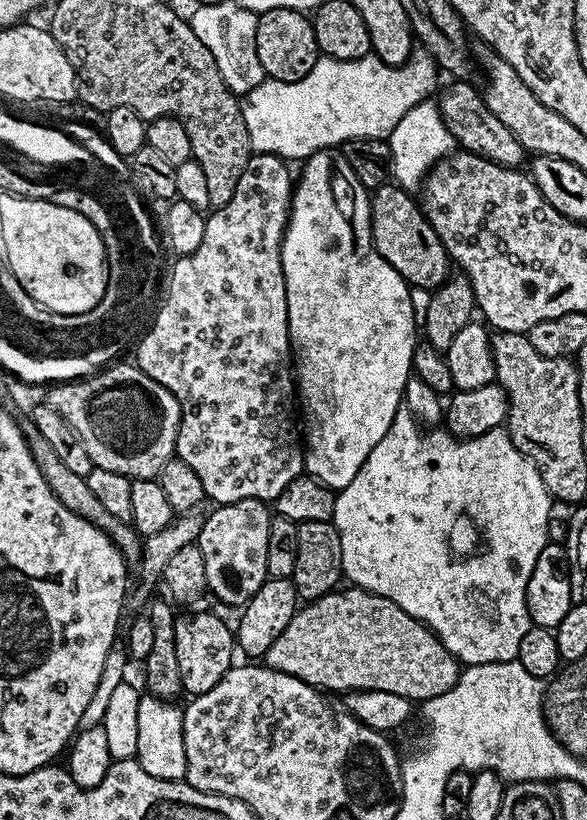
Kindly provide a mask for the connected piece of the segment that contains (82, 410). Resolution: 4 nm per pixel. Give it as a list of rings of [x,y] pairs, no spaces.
[[[135,363],[116,364],[105,367],[95,374],[77,378],[71,382],[60,382],[46,396],[46,402],[82,438],[82,446],[86,446],[86,454],[90,454],[93,468],[114,470],[114,474],[122,474],[132,480],[155,480],[159,477],[162,466],[176,456],[176,439],[180,429],[180,403],[166,386],[154,382]]]

